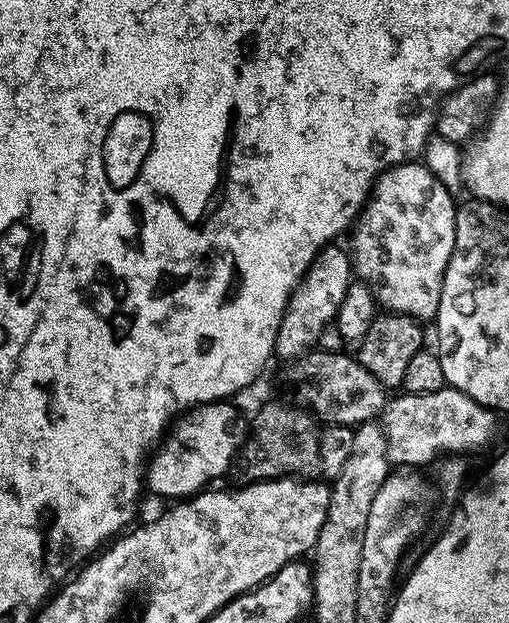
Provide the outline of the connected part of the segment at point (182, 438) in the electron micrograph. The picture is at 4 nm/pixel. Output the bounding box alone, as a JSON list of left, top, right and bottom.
[146,400,249,499]

